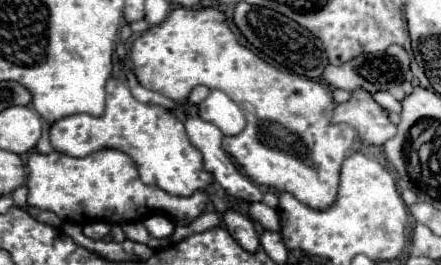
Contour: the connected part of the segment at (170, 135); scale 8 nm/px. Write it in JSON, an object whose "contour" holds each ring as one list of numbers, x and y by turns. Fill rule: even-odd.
{"contour":[[117,77,107,81,107,105,103,115,93,117,87,113,75,113,63,117,51,125,49,135,51,145,71,157,85,157,105,147,119,149,135,161,143,183,155,185,171,195,189,197,213,181,211,175,203,169,201,153,187,139,185,123,171,109,139,103,131,95,127,83]]}

